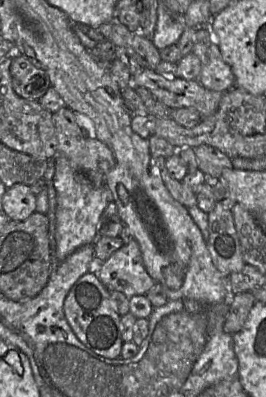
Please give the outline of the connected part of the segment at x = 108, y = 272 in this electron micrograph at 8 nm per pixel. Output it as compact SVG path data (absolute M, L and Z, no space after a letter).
M133 240L104 262L95 263L98 278L109 291L120 291L129 299L146 295L156 281L147 272L140 245Z

